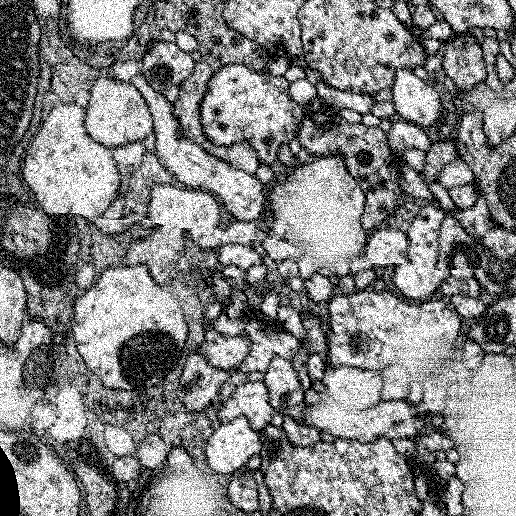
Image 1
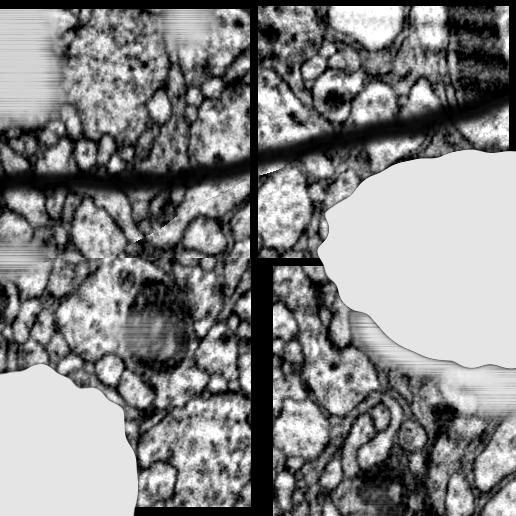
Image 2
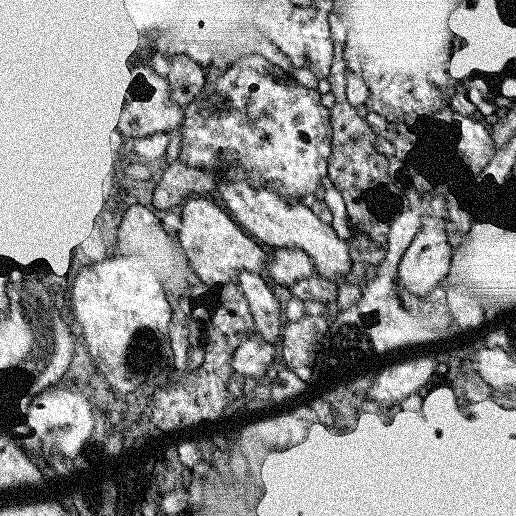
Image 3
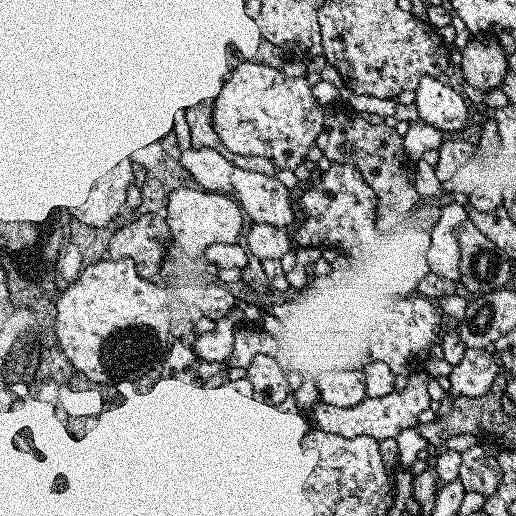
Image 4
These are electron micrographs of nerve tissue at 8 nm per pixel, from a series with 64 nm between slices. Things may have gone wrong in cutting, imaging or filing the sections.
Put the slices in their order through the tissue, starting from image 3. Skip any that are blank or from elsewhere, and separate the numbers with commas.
3, 2, 4, 1

